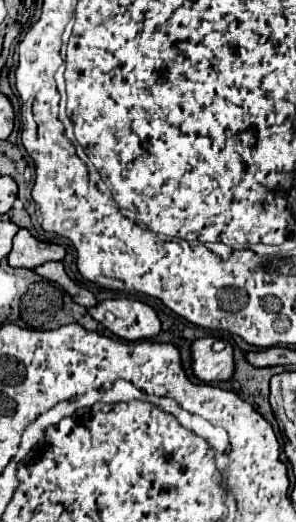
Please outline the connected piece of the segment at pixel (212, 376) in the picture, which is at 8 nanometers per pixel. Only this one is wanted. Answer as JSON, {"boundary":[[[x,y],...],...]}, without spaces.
{"boundary":[[[213,338],[191,342],[191,370],[201,382],[223,382],[233,376],[233,348],[227,344],[221,352],[211,350]]]}

